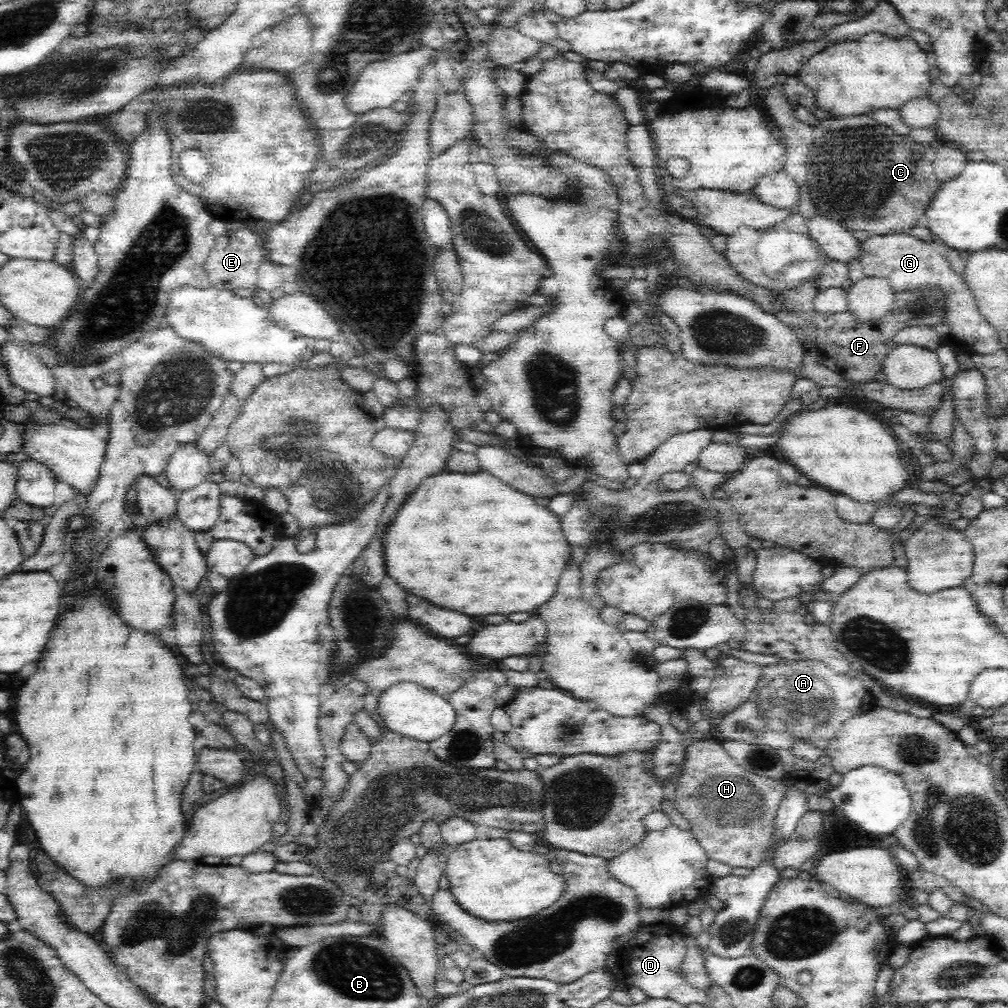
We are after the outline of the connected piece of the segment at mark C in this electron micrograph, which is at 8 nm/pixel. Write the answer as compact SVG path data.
M884 124L828 131L822 138L814 138L808 153L806 185L816 208L815 214L836 221L851 232L864 230L872 235L908 233L922 220L930 201L941 188L933 168L935 156L936 149L932 145L916 143L910 135L898 135Z

